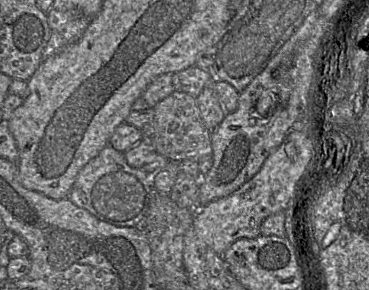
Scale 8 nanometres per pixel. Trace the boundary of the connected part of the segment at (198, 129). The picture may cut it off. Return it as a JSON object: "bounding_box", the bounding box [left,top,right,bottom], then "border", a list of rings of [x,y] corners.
{"bounding_box":[142,90,212,161],"border":[[[174,90],[158,102],[153,110],[151,121],[142,128],[142,139],[154,152],[169,161],[198,160],[212,154],[211,131],[204,125],[196,97]]]}

